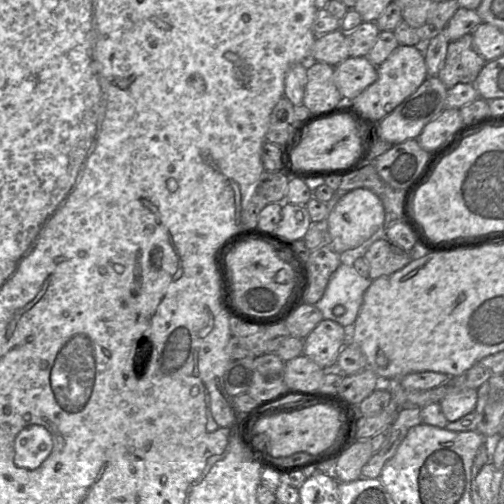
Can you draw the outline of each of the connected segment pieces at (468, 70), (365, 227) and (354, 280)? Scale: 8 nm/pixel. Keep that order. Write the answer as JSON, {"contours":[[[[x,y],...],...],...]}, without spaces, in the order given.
{"contours":[[[[465,34],[448,43],[437,78],[446,89],[458,83],[473,84],[485,63],[486,60],[475,50],[472,34]]],[[[354,189],[345,194],[328,215],[328,241],[324,243],[329,243],[339,254],[354,249],[383,227],[384,220],[385,209],[380,198],[368,189]]],[[[341,263],[315,305],[322,312],[323,319],[351,328],[360,311],[364,293],[371,283],[369,277],[360,276],[353,266]]]]}

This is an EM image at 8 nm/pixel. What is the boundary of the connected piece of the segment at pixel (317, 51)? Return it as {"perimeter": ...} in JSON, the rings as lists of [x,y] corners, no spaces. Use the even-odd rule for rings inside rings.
{"perimeter":[[[337,29],[324,35],[316,36],[311,61],[325,62],[331,66],[336,66],[349,56],[346,43],[346,34]]]}

